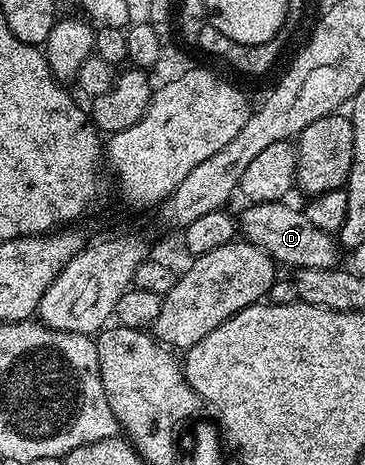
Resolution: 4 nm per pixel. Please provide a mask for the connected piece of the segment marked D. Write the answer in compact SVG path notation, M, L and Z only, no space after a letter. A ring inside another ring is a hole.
M289 202L250 203L236 219L243 240L268 252L275 264L282 263L289 269L307 267L308 269L328 269L339 266L338 240L331 232L316 229L312 221L308 221L305 210L289 207Z

